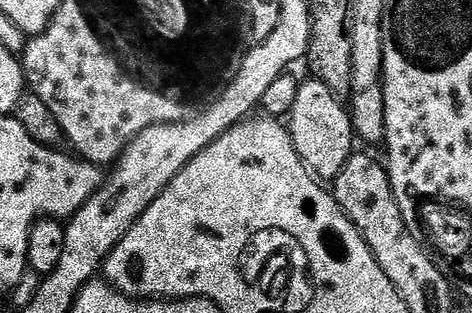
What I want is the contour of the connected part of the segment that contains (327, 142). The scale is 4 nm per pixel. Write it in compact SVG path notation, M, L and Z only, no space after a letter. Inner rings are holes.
M309 77L301 81L298 97L294 100L292 113L287 115L286 125L288 133L292 136L294 148L304 165L317 179L335 180L338 172L342 172L342 164L346 164L346 160L354 152L352 115L341 95L335 94L317 78Z

